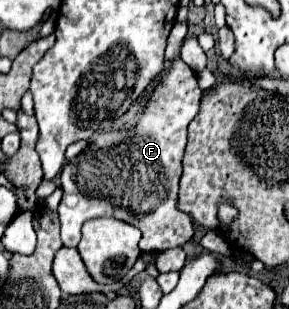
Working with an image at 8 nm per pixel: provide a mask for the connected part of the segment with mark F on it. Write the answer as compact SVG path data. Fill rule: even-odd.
M186 25L172 27L166 47L166 61L170 61L170 67L162 81L154 87L154 93L148 97L148 109L137 116L134 125L128 128L125 125L119 130L104 130L104 133L100 133L90 143L88 149L84 149L74 161L68 161L64 165L64 171L60 173L64 197L58 207L64 247L76 247L80 241L80 227L96 217L116 217L136 225L142 231L140 249L148 253L160 253L172 247L180 247L194 235L192 219L178 209L178 181L182 175L182 157L186 149L186 127L196 117L202 97L196 73L180 59L180 45L186 33Z

